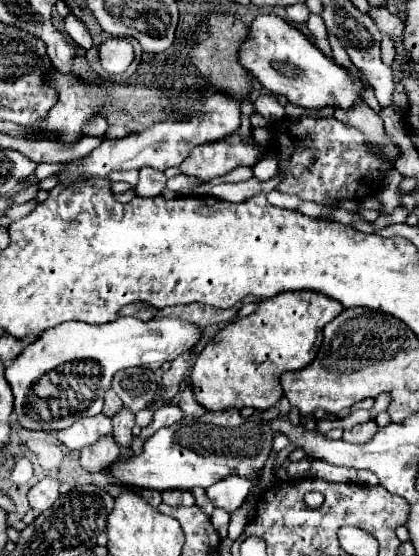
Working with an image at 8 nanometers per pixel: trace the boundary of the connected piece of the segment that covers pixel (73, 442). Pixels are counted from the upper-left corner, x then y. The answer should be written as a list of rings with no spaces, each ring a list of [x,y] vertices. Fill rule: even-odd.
[[[99,413],[95,417],[79,419],[71,427],[61,429],[61,431],[53,431],[51,435],[55,435],[69,449],[83,449],[87,445],[97,443],[101,437],[109,435],[111,431],[113,431],[111,419],[105,417],[103,413]]]

